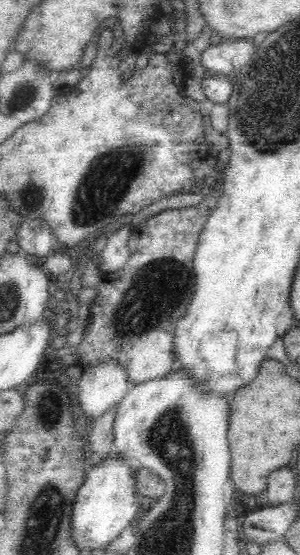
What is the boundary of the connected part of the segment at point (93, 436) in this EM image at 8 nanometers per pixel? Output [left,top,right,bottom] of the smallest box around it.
[87,407,116,464]

